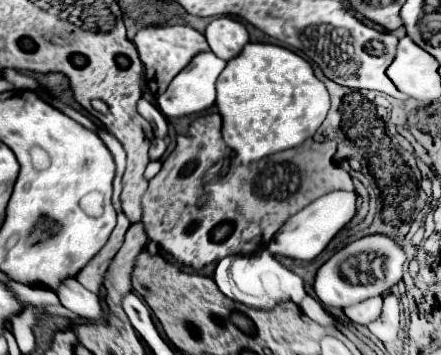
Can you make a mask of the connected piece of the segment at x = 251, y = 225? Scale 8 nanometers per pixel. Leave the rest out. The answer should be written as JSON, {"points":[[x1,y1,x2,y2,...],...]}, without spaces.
{"points":[[219,113,201,115,189,125,189,133,185,137,177,137,175,149,167,155,167,159,163,159,161,171,149,181,147,193,142,199,141,221,149,239,163,250,169,251,181,265,187,265,193,269,201,269,227,255,255,253,261,249,261,239,265,229,271,227,271,235,275,235,277,229,291,215,299,213,305,207,305,193,307,193,307,205,309,205,311,201,335,189,355,191,351,175,333,163,335,151,337,151,335,141,325,141,319,145,313,139,307,139,303,145,295,149,287,149,283,153,265,157,263,161,257,161,255,179,241,179,241,191,207,191,203,185,203,177,207,169,213,167,219,159,231,157,231,149,223,143,223,137,221,137,221,115]]}

